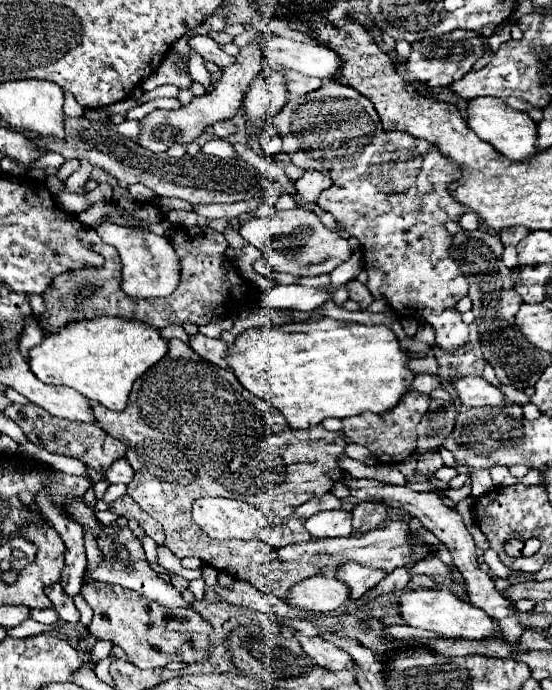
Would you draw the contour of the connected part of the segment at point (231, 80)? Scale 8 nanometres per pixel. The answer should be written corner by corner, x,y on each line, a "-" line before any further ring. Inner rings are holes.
246,44
240,48
240,54
236,56
236,64
224,68
216,88
200,98
194,98
188,106
182,106
178,110
154,110
146,118
140,120
140,134
138,134
138,144
146,150
152,152
166,152
172,144
190,144
194,138
198,138
208,126
220,122
220,120
230,120
238,114
242,106
242,98
248,90
248,84
252,78
262,70
264,66
264,56
260,56
260,48
256,44

